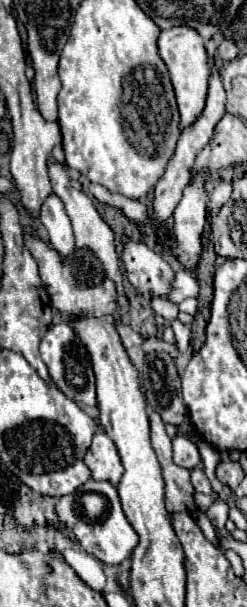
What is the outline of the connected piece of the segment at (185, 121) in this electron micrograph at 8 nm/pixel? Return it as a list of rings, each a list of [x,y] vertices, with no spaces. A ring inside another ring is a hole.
[[[181,25],[181,27],[161,31],[159,39],[157,39],[157,47],[159,47],[159,55],[165,61],[169,75],[171,75],[171,83],[173,83],[179,113],[181,113],[181,129],[189,127],[203,111],[205,97],[207,97],[209,65],[207,65],[207,53],[205,53],[205,39],[193,27]]]

